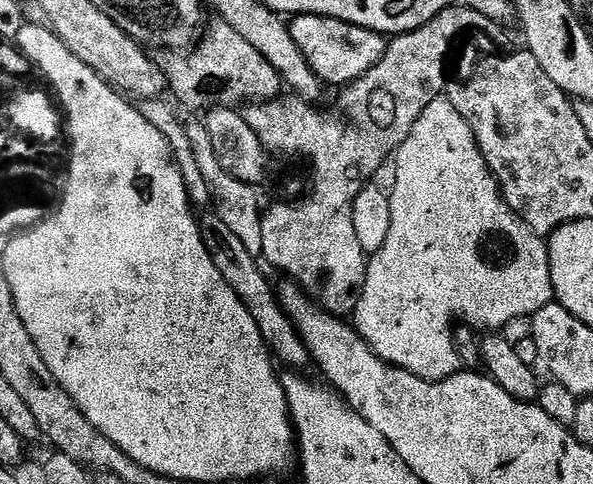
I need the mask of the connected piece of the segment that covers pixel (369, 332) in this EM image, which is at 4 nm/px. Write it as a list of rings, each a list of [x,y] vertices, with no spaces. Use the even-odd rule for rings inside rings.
[[[439,97],[431,101],[428,106],[424,109],[424,113],[416,120],[414,123],[414,128],[411,129],[410,135],[404,141],[401,148],[396,152],[396,160],[398,159],[398,168],[394,171],[394,191],[389,192],[390,203],[391,203],[391,229],[388,232],[387,240],[384,241],[384,245],[381,249],[376,252],[376,254],[367,262],[366,264],[366,280],[363,282],[361,287],[361,294],[358,296],[358,307],[355,309],[352,316],[352,326],[355,331],[357,331],[358,336],[364,340],[374,351],[374,354],[380,359],[386,360],[387,363],[403,370],[408,371],[410,374],[414,375],[418,379],[424,379],[427,381],[437,381],[440,379],[449,379],[452,375],[459,374],[460,364],[458,358],[458,351],[454,347],[454,333],[456,328],[454,319],[454,314],[457,313],[463,324],[470,328],[474,328],[479,333],[486,333],[486,331],[496,331],[492,333],[498,333],[501,327],[506,327],[509,323],[514,323],[517,319],[522,319],[527,315],[527,317],[533,317],[540,309],[551,306],[552,300],[554,299],[554,286],[552,285],[552,277],[550,276],[550,249],[549,246],[539,236],[535,235],[513,211],[510,210],[510,206],[506,203],[506,200],[502,198],[501,190],[498,186],[498,180],[494,178],[491,170],[486,165],[485,159],[482,158],[482,152],[478,150],[478,140],[474,137],[474,131],[470,127],[470,122],[466,120],[465,115],[461,115],[458,110],[450,104],[449,99],[445,97]]]

